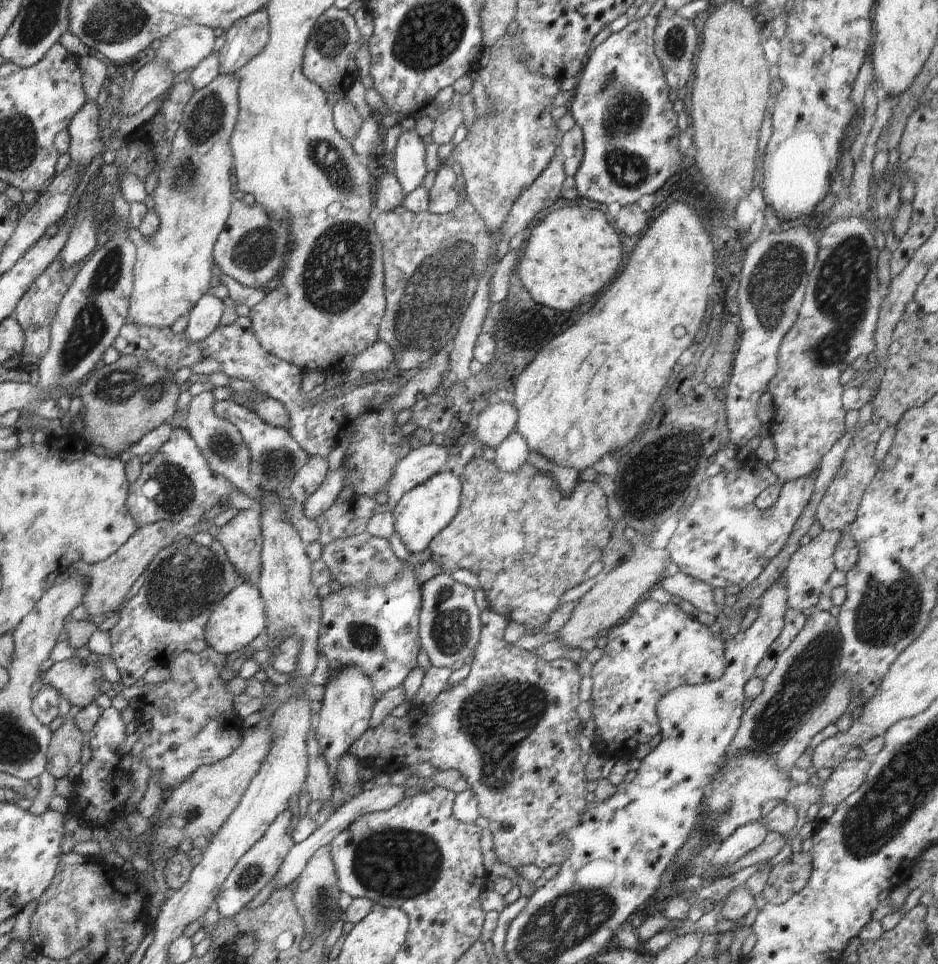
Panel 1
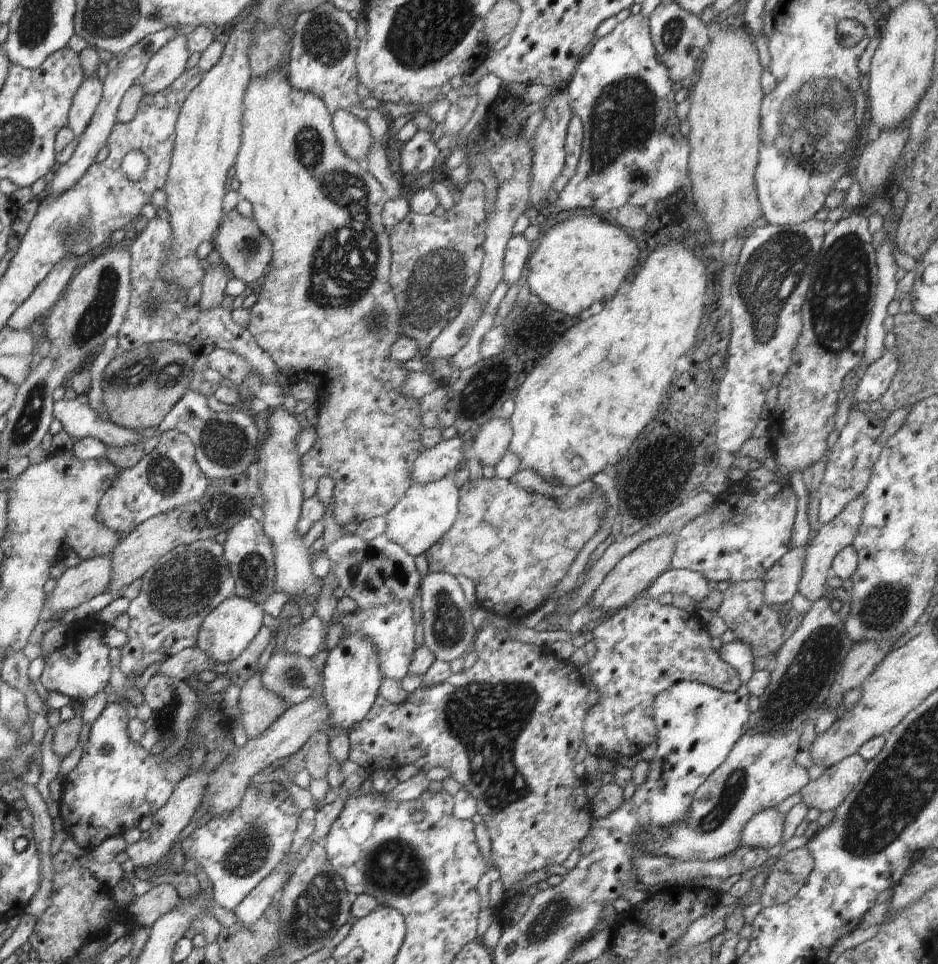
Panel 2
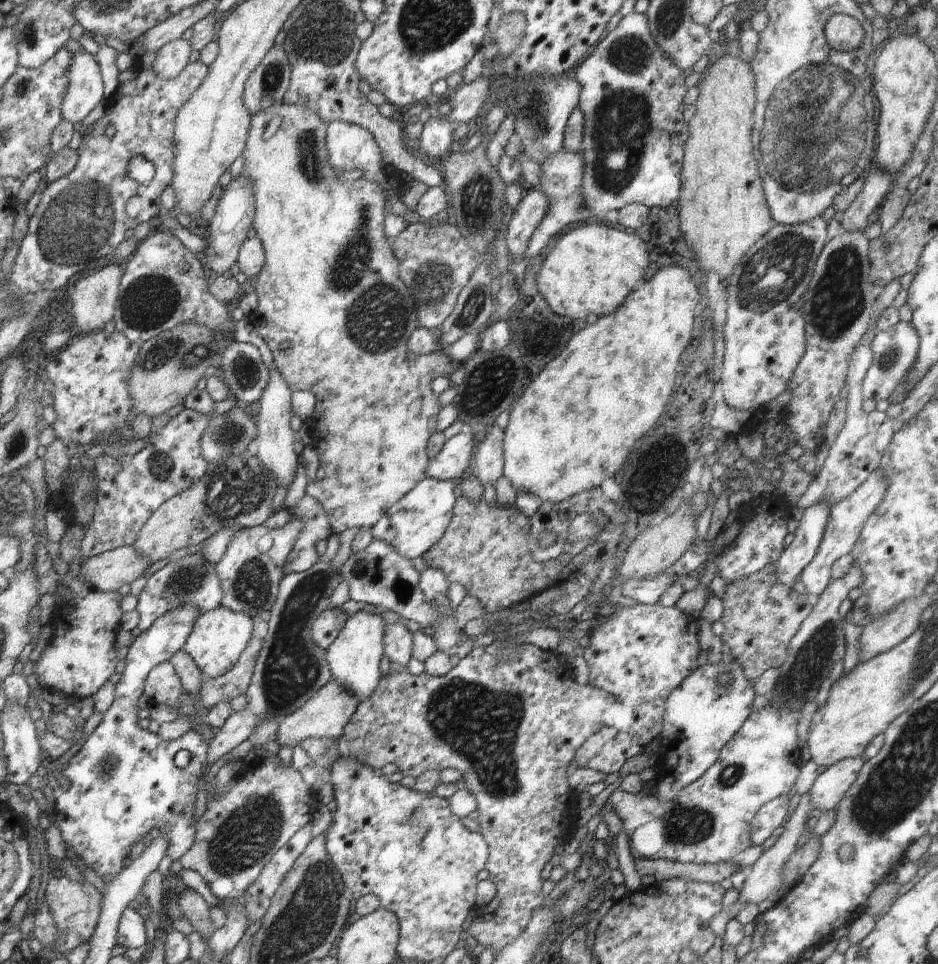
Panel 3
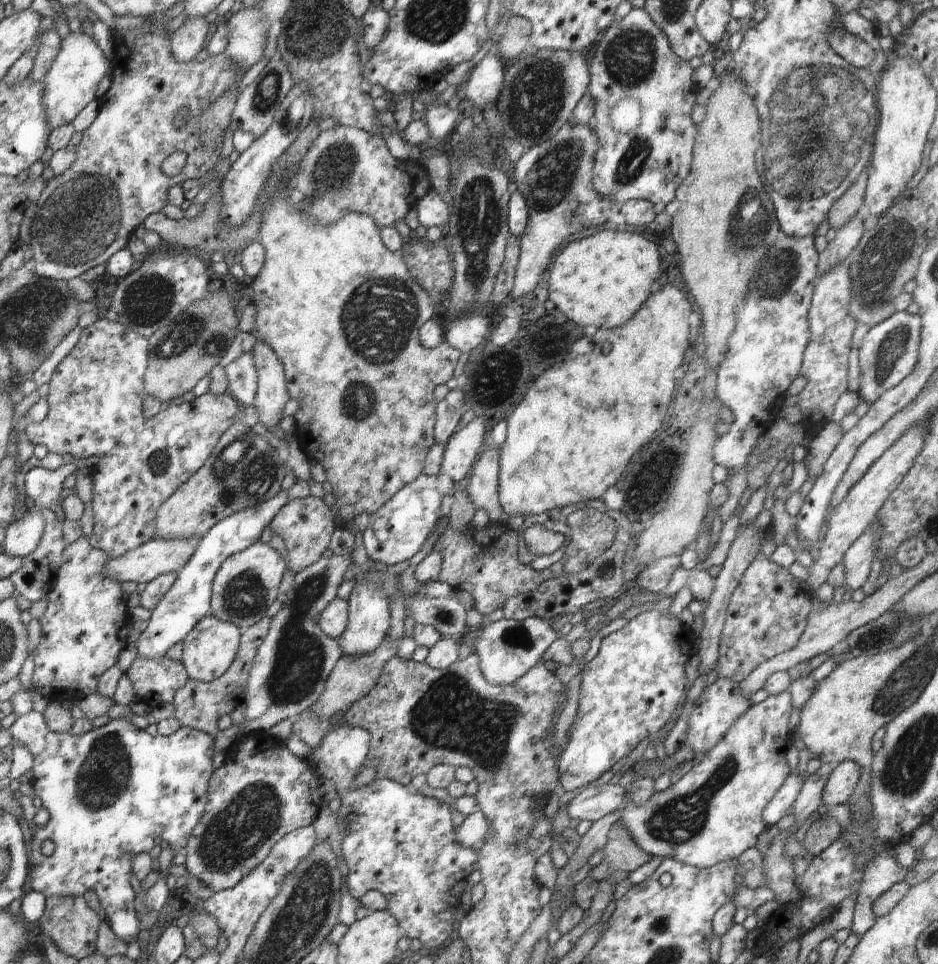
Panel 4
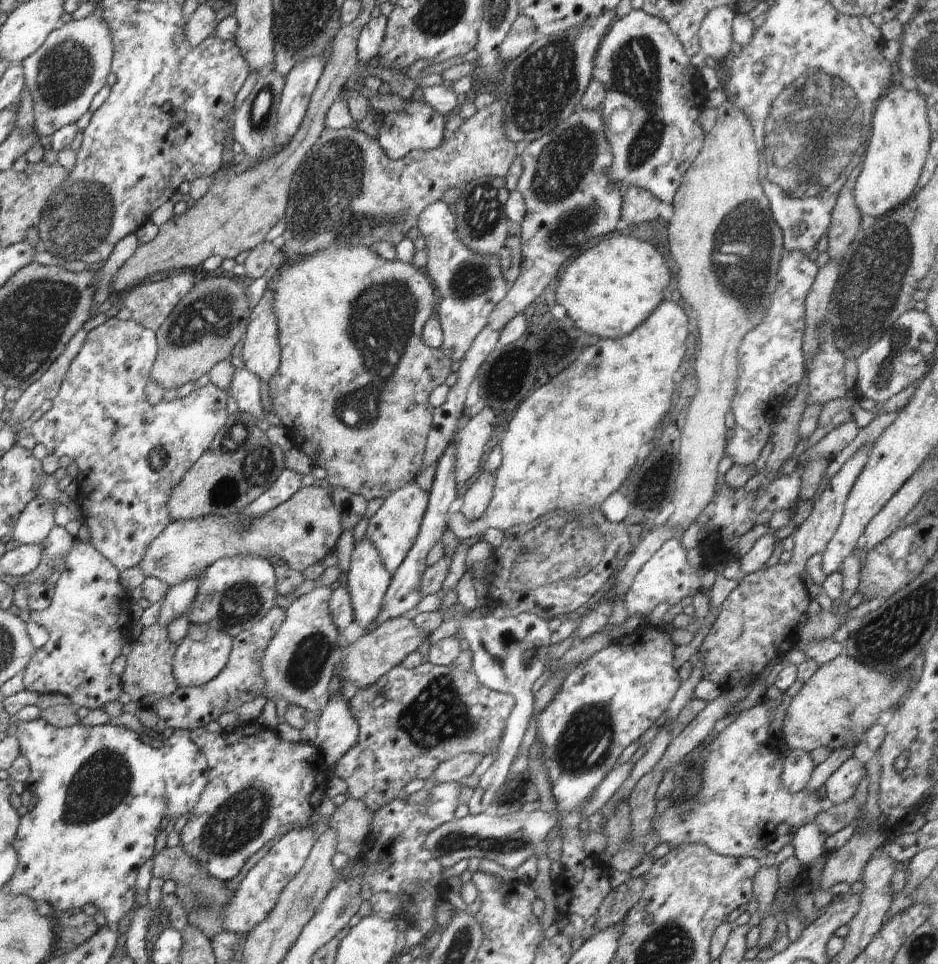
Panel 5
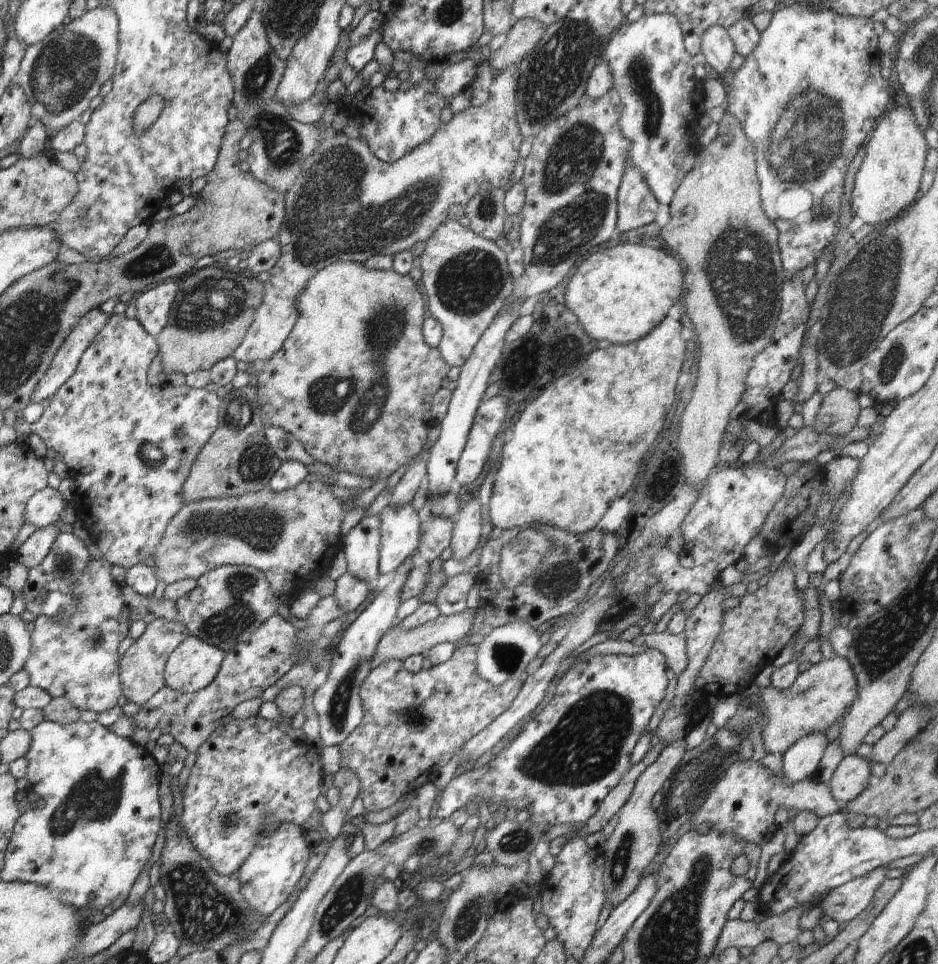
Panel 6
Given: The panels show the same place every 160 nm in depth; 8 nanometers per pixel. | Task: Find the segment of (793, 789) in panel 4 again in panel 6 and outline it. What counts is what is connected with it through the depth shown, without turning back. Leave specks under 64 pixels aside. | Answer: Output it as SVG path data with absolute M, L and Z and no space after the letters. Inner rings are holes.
M810 733L799 738L783 754L782 772L788 783L797 783L810 776L816 776L818 763L828 746L826 733Z

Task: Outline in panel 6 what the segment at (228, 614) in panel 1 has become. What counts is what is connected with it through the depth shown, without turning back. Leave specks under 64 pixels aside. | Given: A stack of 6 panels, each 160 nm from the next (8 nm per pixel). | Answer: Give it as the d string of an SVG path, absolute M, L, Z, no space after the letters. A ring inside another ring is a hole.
M185 638L166 661L165 686L184 694L205 689L219 674L226 653L199 638Z

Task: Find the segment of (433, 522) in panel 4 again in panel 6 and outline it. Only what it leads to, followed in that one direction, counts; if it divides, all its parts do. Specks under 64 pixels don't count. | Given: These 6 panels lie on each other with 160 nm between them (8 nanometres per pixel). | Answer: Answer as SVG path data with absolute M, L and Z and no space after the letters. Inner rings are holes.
M410 503L396 509L385 508L380 515L380 574L394 572L417 551L421 537L421 522L416 510Z

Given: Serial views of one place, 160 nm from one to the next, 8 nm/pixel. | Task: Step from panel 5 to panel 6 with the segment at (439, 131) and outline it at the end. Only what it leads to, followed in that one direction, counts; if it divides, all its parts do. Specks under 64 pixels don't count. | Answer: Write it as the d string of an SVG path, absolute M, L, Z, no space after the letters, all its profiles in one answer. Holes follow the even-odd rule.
M427 69L426 77L406 91L388 91L382 86L373 88L366 85L346 105L342 106L342 98L336 101L338 113L344 112L349 121L360 125L358 139L362 139L370 147L372 154L382 159L382 162L393 163L400 160L423 142L428 142L442 124L440 111L448 106L449 100L437 91L430 74L430 69Z

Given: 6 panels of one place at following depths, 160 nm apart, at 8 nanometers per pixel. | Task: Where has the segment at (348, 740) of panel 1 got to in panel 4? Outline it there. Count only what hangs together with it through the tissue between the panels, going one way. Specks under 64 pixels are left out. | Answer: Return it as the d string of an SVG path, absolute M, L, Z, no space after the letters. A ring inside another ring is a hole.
M362 578L362 580L357 580L354 589L350 592L347 604L349 620L341 639L338 641L340 650L342 654L348 654L352 658L372 654L380 646L380 642L384 642L390 629L390 600L378 588L372 588L372 584L366 582L366 578Z

